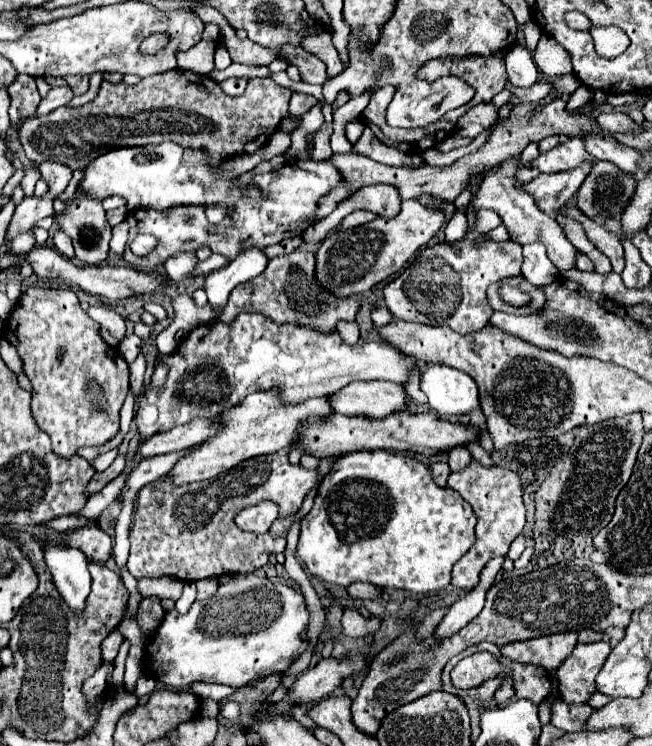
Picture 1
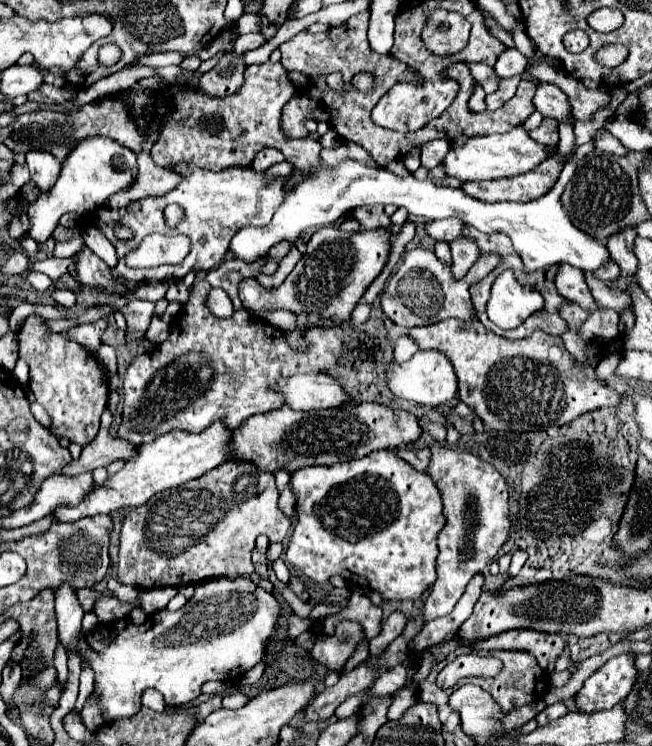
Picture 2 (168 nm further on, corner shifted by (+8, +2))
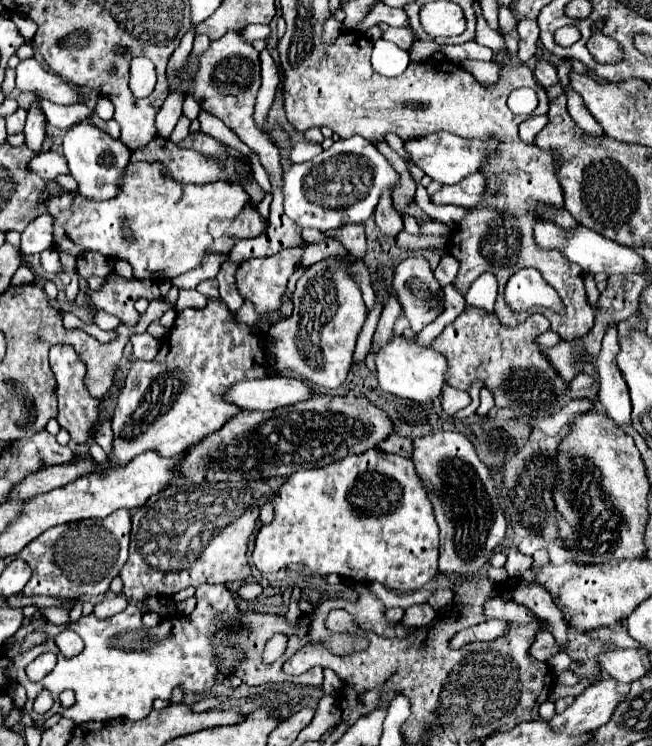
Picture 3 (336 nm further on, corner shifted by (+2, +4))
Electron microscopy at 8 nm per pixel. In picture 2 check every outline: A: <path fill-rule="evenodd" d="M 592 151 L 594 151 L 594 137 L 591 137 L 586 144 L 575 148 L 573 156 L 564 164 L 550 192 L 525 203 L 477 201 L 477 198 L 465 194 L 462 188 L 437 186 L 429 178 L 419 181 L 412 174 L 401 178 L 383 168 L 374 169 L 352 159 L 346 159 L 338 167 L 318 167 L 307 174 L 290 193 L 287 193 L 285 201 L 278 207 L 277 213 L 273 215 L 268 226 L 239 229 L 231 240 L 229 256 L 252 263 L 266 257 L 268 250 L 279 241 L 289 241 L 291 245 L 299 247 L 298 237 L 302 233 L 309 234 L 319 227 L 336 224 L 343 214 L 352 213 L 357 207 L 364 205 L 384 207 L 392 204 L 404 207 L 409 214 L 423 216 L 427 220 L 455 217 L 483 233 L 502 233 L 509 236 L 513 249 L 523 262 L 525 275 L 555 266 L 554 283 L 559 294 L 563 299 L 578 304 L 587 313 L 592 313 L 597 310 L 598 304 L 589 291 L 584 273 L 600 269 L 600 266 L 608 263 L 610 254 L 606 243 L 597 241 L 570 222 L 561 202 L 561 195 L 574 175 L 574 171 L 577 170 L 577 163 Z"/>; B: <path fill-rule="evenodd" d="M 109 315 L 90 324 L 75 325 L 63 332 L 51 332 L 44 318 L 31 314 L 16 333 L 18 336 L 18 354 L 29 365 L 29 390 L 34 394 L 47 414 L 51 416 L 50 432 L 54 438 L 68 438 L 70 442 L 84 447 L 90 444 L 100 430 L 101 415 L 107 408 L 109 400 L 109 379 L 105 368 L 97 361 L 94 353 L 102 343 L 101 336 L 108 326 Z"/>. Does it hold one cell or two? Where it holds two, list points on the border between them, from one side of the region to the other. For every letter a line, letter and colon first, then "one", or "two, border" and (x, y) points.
A: two, border (555, 266), (561, 261), (566, 261), (584, 272)
B: two, border (61, 332), (66, 333), (93, 353)

